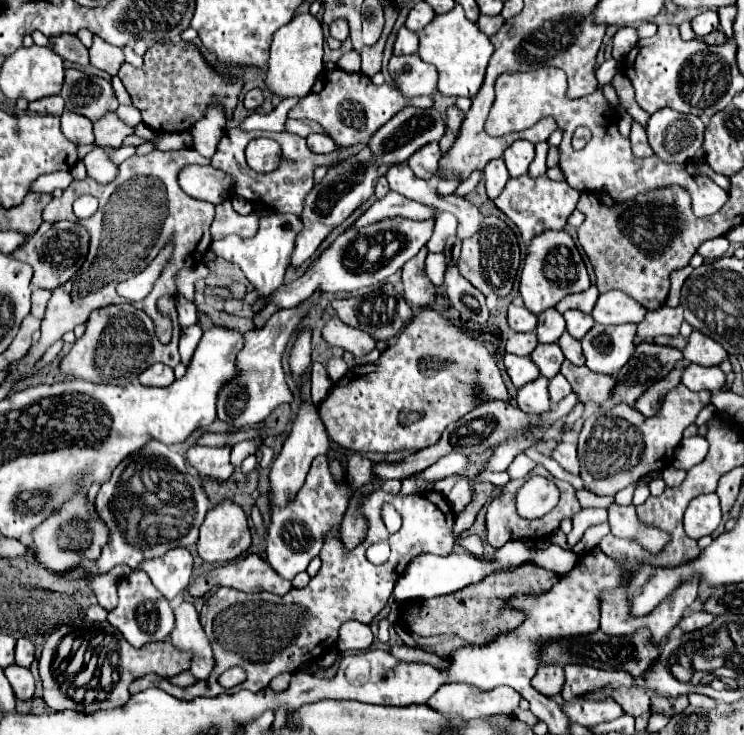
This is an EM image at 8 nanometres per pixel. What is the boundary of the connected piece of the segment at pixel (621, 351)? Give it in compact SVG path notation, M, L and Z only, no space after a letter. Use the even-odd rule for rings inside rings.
M596 323L582 339L582 349L586 355L586 367L616 375L634 353L636 323L624 325L600 325Z

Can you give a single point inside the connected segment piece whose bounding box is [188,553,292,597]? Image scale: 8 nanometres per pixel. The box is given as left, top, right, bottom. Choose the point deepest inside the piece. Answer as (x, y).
(252, 573)

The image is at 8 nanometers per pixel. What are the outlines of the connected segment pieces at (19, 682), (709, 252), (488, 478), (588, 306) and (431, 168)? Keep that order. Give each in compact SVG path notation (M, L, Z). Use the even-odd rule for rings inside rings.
M10 665L4 669L14 693L16 693L16 699L22 699L22 701L28 701L32 699L34 695L34 677L30 673L28 667L20 667L20 665Z
M716 237L716 239L708 239L698 247L698 253L704 257L704 261L716 261L720 257L724 257L724 253L728 251L728 239L726 237Z
M482 472L475 479L470 480L470 483L491 482L497 487L505 486L510 481L510 477L506 472Z
M590 285L590 289L582 291L582 293L564 297L564 299L556 305L556 311L558 311L558 313L564 313L564 311L570 311L570 309L580 309L580 311L584 311L584 313L592 313L592 309L594 309L594 305L596 305L596 299L598 299L598 287L596 287L596 285Z
M432 141L424 147L420 147L410 159L408 159L408 167L416 173L416 177L420 179L430 179L438 175L438 159L442 157L442 151L438 149L438 143Z

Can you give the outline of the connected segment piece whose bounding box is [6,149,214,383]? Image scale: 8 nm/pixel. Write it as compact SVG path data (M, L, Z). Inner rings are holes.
M196 149L152 151L148 155L132 155L130 159L126 159L120 165L118 179L114 179L112 183L100 185L90 177L86 177L84 181L72 181L60 199L52 199L46 205L42 219L48 223L56 223L56 221L80 223L90 233L90 251L86 255L84 265L78 271L78 277L72 277L68 283L64 283L52 291L46 315L42 319L40 341L34 343L22 359L18 359L10 365L10 373L6 375L6 381L18 383L24 373L28 373L36 367L36 363L42 359L42 355L46 353L46 349L50 345L54 345L58 339L62 339L62 335L72 331L78 323L84 323L94 309L100 309L100 307L106 307L112 303L124 303L124 299L116 293L116 285L132 275L140 273L146 265L150 265L150 261L158 255L158 251L164 247L164 243L172 235L176 235L176 253L172 257L172 273L160 275L150 297L134 303L138 309L142 309L154 317L160 341L164 341L164 343L170 341L170 331L172 331L170 321L164 319L156 311L156 301L162 295L178 295L176 273L180 269L192 269L194 265L198 265L202 261L204 253L210 249L210 223L214 217L212 203L192 199L178 185L178 171L190 163L206 165L206 163L210 163L210 159L202 157ZM84 193L90 193L90 195L98 197L98 201L100 201L98 211L90 219L78 219L72 213L72 203L78 199L78 195L84 195Z

